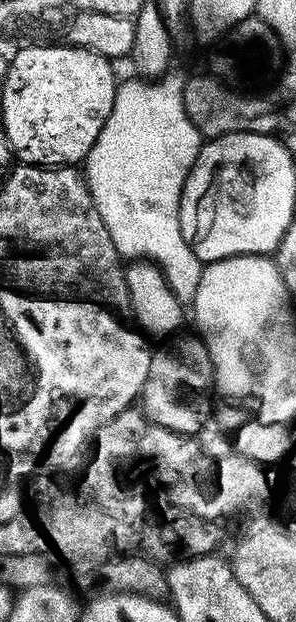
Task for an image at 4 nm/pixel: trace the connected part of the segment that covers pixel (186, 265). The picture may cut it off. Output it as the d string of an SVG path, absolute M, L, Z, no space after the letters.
M166 74L150 80L132 78L126 84L125 81L118 83L111 118L107 118L95 146L83 161L83 175L99 210L99 218L103 218L103 226L107 226L111 234L111 242L115 242L117 253L122 258L140 258L156 264L175 298L191 302L195 298L195 290L199 290L201 285L203 262L183 238L179 210L181 191L199 154L203 137L183 106L185 80L173 75Z

